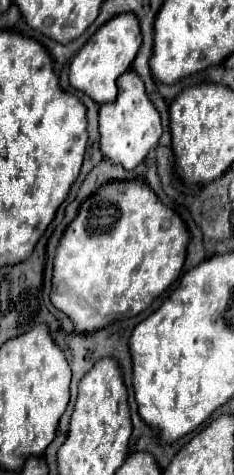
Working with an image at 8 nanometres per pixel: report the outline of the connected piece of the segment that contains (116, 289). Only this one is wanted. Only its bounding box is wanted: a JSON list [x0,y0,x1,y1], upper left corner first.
[51,180,191,332]

